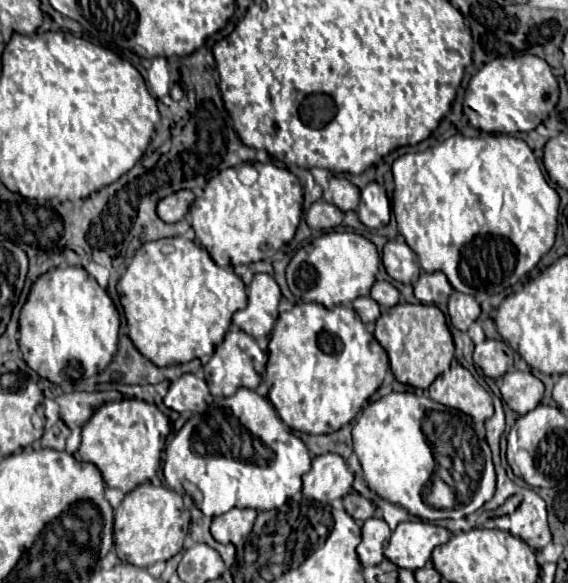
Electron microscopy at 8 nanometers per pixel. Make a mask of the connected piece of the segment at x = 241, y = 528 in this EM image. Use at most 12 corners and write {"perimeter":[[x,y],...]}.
{"perimeter":[[231,509],[213,521],[219,543],[237,543],[251,533],[257,511]]}

